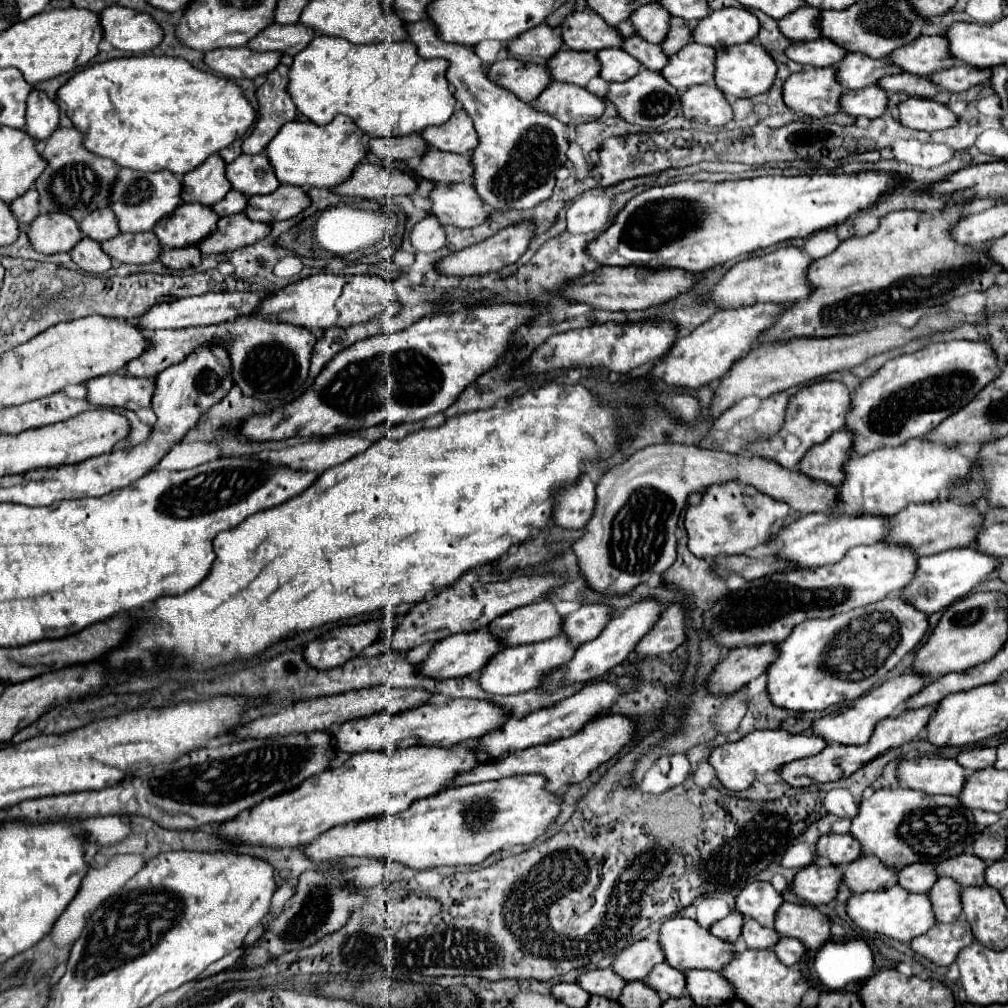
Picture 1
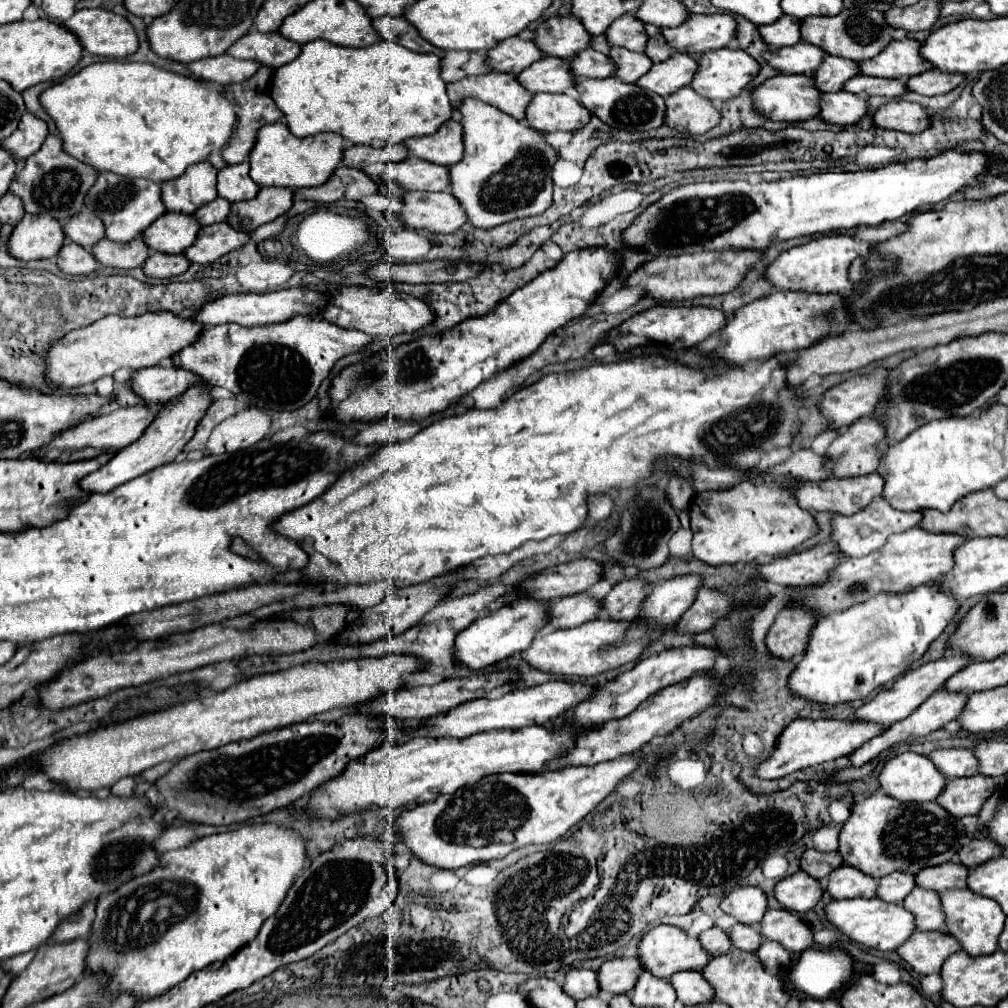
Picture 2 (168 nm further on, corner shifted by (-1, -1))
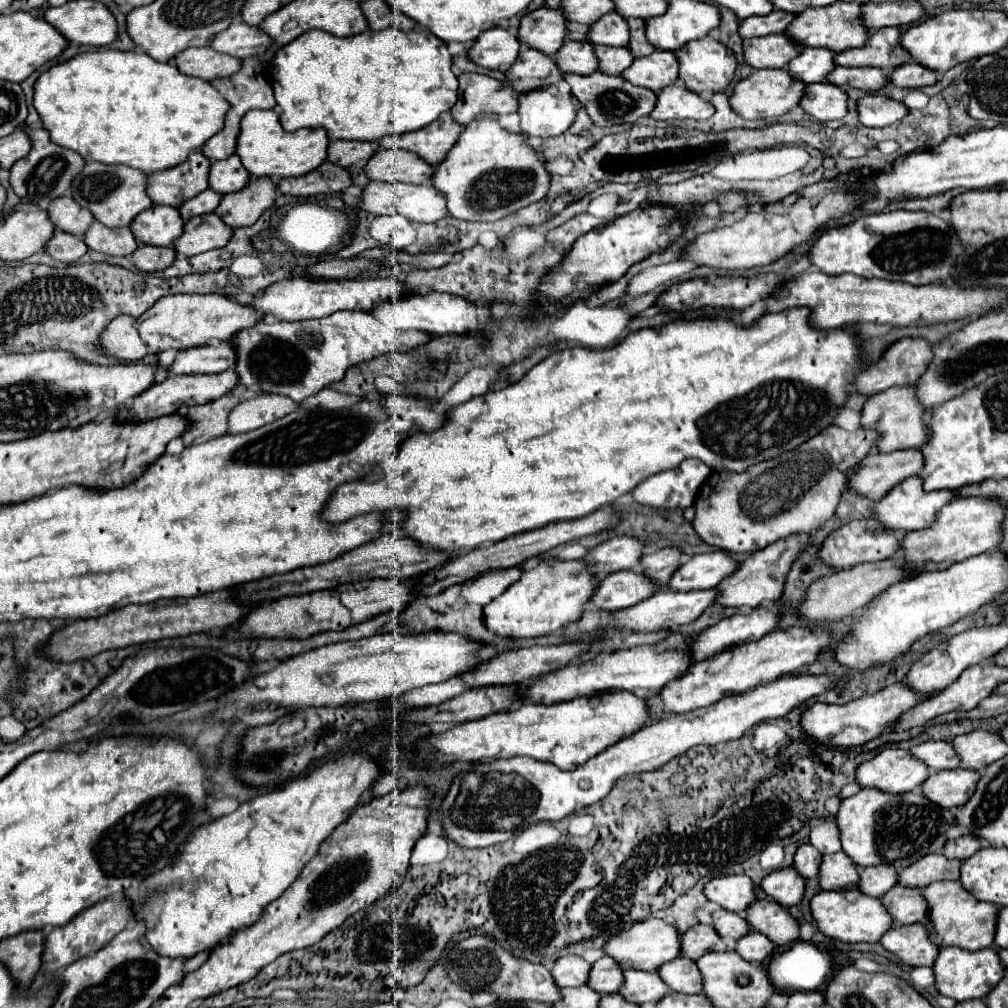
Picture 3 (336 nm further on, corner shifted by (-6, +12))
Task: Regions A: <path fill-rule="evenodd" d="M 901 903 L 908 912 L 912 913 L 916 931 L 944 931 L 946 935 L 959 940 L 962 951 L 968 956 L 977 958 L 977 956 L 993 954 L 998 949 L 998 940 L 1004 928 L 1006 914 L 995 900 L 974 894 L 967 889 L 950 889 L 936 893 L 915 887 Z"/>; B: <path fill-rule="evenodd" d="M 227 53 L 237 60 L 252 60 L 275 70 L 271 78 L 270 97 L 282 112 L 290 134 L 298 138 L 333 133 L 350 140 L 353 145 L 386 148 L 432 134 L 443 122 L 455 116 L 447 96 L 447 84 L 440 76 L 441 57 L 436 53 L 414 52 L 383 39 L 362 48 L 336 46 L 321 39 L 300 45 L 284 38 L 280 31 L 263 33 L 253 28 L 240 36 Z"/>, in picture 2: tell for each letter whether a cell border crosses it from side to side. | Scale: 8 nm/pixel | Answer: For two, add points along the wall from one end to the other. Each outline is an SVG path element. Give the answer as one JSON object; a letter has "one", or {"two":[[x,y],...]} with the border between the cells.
{"A":{"two":[[940,893],[939,902],[944,917],[944,930]]},"B":{"two":[[301,45],[299,53],[293,59],[274,69]]}}

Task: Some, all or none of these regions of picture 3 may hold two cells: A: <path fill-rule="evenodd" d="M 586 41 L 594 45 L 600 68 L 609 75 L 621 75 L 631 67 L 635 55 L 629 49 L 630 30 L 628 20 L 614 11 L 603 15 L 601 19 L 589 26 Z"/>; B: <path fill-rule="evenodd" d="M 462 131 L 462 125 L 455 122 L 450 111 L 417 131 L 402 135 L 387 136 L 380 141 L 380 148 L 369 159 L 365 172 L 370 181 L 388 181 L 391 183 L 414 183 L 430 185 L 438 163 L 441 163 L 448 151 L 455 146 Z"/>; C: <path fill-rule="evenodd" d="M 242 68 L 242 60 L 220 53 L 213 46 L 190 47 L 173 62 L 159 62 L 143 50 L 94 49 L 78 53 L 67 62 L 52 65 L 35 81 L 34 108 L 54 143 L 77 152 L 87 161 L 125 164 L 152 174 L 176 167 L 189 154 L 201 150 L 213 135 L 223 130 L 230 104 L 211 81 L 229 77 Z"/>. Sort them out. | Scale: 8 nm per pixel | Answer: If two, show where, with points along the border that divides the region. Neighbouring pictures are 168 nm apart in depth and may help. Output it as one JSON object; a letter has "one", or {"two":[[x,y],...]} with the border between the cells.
{"A":{"two":[[594,45],[611,45],[627,46]]},"B":{"two":[[380,148],[410,150],[416,152],[435,166]]},"C":{"two":[[172,62],[186,74],[199,76],[209,82]]}}

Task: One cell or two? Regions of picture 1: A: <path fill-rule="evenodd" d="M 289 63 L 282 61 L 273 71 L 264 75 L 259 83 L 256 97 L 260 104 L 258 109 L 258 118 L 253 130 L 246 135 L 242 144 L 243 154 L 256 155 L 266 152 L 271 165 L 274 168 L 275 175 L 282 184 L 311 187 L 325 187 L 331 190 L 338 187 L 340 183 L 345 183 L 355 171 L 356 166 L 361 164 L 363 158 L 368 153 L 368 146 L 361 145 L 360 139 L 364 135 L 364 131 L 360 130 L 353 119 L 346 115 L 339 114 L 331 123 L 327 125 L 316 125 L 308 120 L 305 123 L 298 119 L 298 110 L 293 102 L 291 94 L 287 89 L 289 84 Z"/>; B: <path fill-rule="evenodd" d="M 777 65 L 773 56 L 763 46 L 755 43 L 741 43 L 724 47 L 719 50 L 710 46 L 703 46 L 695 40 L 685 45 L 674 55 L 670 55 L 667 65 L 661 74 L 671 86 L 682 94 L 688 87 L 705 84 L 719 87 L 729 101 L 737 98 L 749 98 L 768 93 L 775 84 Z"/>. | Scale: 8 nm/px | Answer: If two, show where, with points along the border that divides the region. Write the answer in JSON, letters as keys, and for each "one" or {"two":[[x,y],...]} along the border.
{"A":{"two":[[297,119],[287,122],[268,142],[265,151]]},"B":{"two":[[716,50],[713,72],[715,83]]}}

